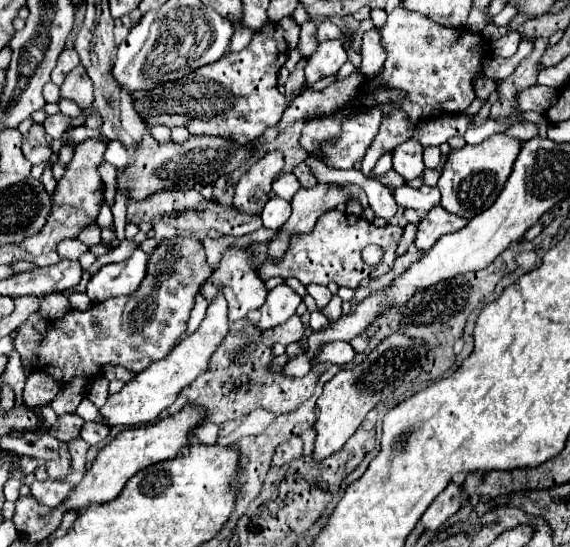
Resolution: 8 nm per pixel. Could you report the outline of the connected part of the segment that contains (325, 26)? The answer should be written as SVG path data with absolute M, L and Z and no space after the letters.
M320 21L318 31L316 31L318 43L328 41L328 39L342 39L342 31L332 23L332 21Z

